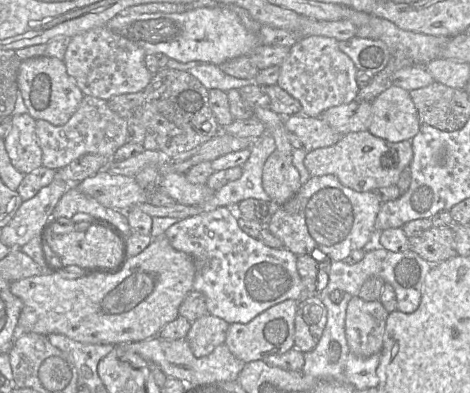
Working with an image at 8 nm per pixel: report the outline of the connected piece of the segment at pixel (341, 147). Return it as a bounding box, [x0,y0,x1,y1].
[304,130,413,192]

